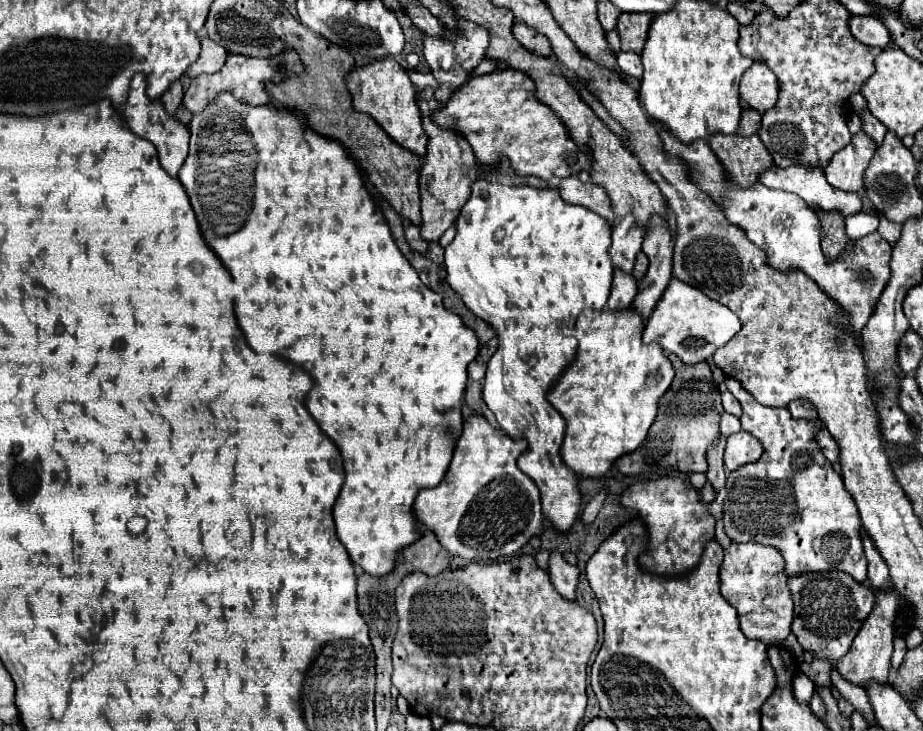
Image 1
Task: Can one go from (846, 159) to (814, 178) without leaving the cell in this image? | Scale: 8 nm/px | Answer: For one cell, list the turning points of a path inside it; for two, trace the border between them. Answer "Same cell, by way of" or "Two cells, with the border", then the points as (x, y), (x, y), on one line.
Two cells, with the border (824, 168), (824, 173), (826, 174), (827, 182), (832, 187), (835, 187), (840, 191), (845, 191), (848, 193), (862, 194)

